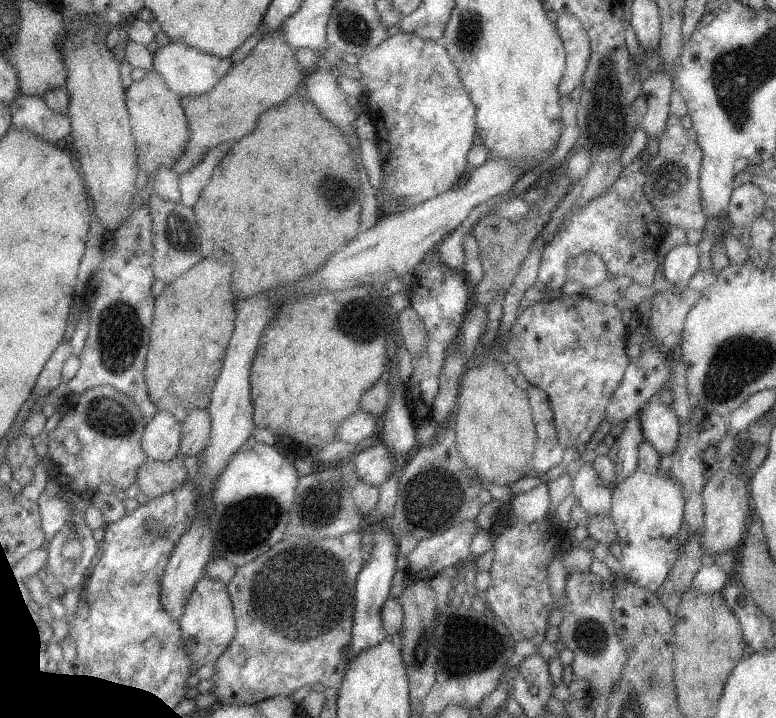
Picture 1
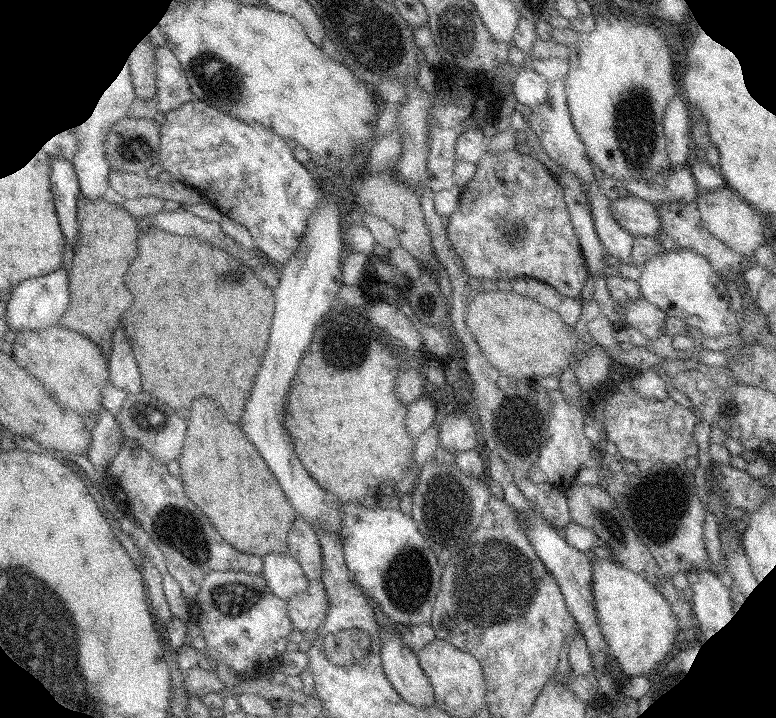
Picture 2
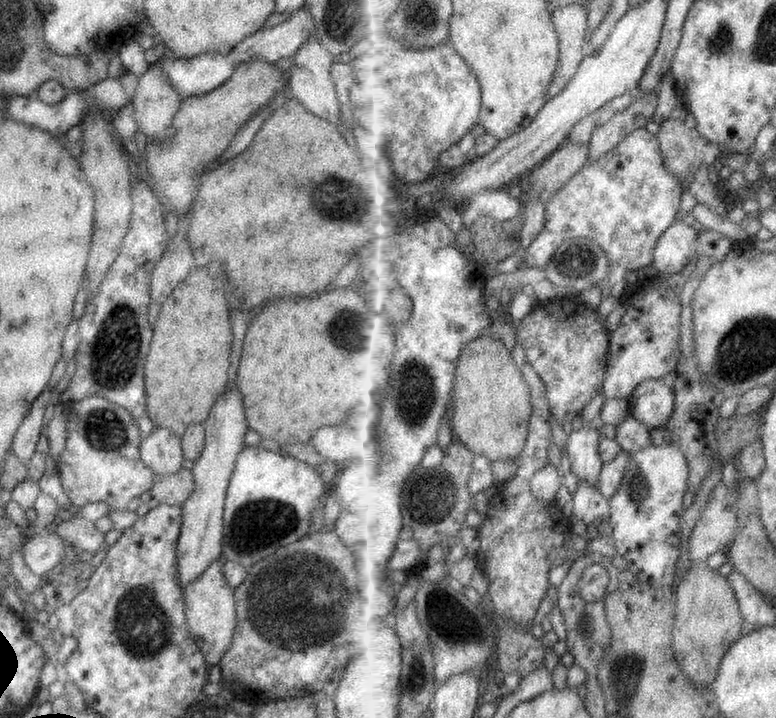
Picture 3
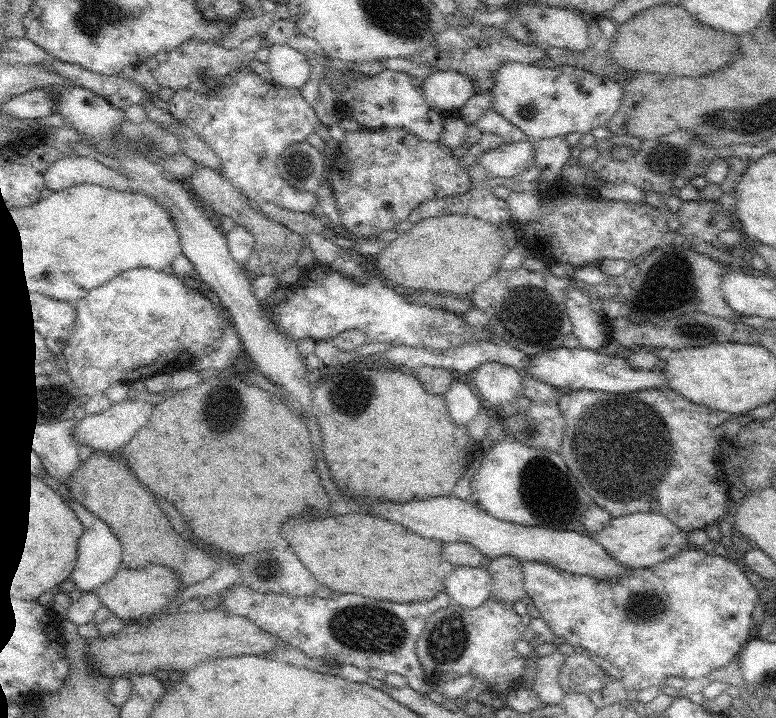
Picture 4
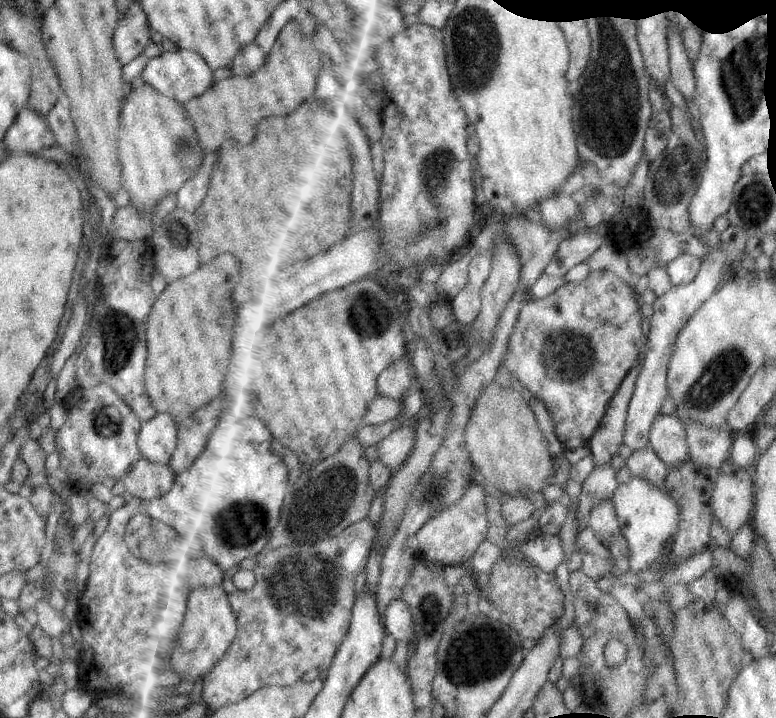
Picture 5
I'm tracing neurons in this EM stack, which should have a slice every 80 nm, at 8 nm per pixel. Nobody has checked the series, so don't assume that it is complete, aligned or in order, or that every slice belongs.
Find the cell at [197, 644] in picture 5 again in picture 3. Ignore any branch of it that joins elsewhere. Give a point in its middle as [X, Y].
[209, 608]

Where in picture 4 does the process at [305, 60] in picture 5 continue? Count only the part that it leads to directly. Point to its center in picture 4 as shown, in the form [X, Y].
[111, 492]

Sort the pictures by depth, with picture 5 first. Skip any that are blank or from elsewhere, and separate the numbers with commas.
5, 2, 1, 4, 3

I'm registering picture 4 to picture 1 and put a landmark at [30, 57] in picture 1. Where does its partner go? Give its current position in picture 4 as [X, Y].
[85, 716]

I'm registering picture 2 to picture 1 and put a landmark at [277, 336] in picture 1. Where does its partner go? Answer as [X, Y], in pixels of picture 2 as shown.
[294, 422]

